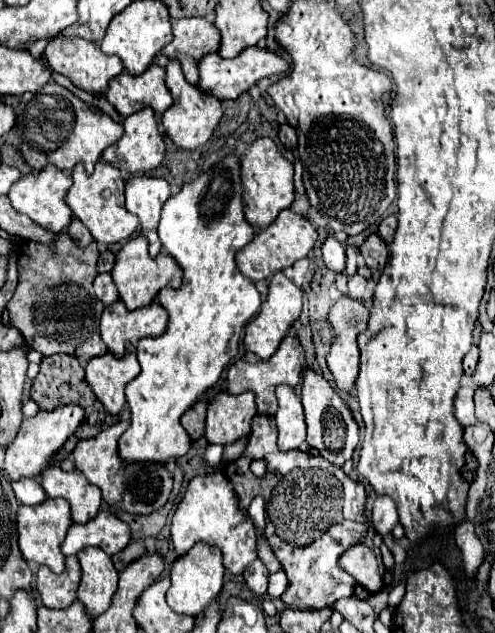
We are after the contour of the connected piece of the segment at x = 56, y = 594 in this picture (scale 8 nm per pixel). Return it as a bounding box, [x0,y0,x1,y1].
[36,557,80,609]

